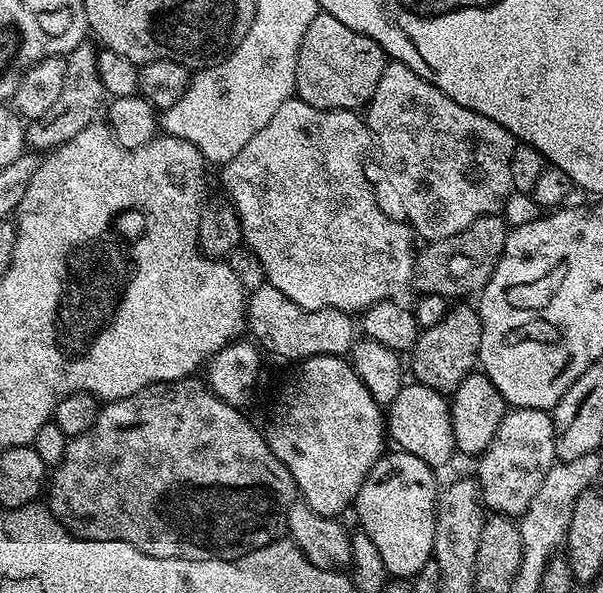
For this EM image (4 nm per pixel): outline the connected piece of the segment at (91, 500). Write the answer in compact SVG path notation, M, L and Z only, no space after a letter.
M197 378L153 384L127 398L106 403L97 413L95 426L72 437L68 441L62 462L52 469L51 479L47 484L47 507L67 532L81 540L122 540L151 558L237 560L248 552L259 550L282 535L289 507L298 499L299 493L287 466L283 466L283 462L279 462L279 458L275 458L275 454L269 449L269 441L263 435L262 429L260 432L245 415L242 409L223 402L223 398L209 391L208 383L201 381L200 384Z

